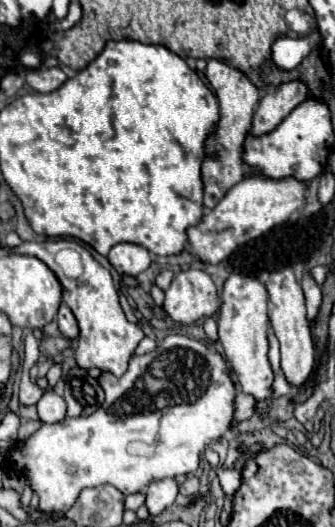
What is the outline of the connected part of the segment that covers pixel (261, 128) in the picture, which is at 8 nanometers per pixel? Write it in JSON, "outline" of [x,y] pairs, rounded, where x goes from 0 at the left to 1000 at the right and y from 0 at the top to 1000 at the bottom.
{"outline":[[[869,152],[869,156],[833,159],[833,167],[785,175],[755,220],[749,254],[785,258],[815,250],[845,231],[845,224],[916,182],[922,182],[922,163],[899,152]]]}

